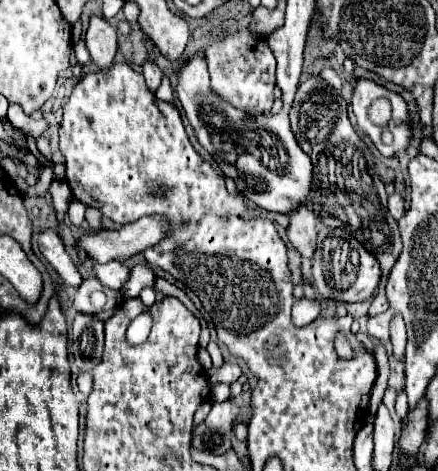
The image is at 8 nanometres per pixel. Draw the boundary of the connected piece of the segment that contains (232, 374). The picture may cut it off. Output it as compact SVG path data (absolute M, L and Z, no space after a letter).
M225 361L221 367L211 367L207 373L211 383L233 383L239 379L241 367L235 361Z

